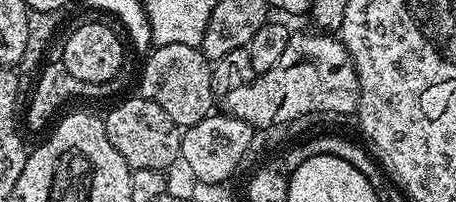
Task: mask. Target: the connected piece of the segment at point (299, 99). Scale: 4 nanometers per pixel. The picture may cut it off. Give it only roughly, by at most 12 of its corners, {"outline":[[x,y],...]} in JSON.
{"outline":[[295,31],[272,70],[228,90],[257,130],[309,112],[357,113],[337,35]]}

